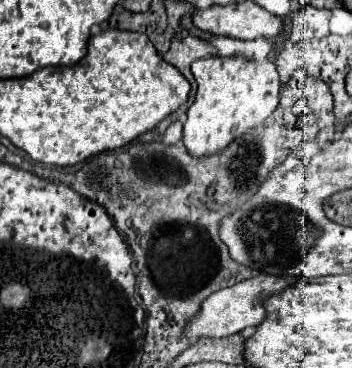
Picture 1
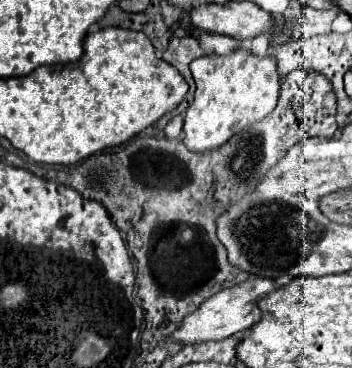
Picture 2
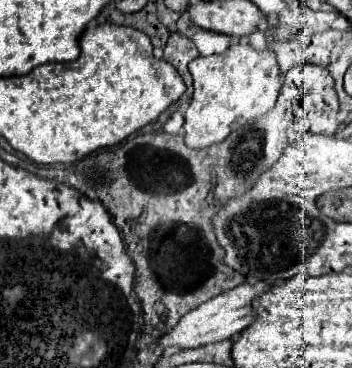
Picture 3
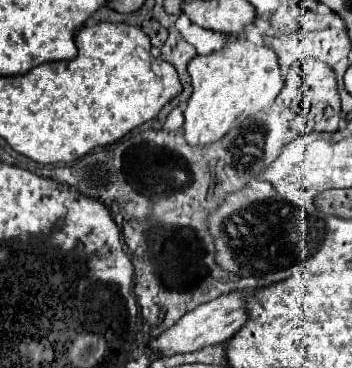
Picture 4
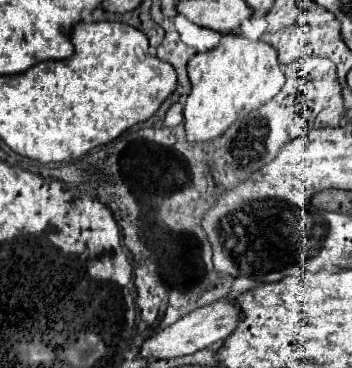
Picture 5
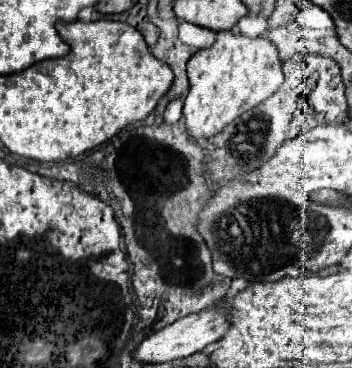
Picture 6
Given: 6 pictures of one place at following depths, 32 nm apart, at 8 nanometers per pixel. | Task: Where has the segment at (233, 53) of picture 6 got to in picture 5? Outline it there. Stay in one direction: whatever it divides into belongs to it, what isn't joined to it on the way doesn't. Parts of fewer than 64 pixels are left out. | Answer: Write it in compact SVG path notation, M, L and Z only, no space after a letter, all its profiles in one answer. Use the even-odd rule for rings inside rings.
M226 34L222 36L218 48L206 54L196 54L188 62L188 76L192 82L192 92L184 108L184 128L188 142L208 142L218 138L228 130L228 126L234 124L236 118L244 118L248 116L248 112L254 112L256 108L268 104L268 100L272 100L272 96L276 96L276 92L280 92L280 88L284 86L284 74L280 70L276 50L266 42L252 42L240 34Z

